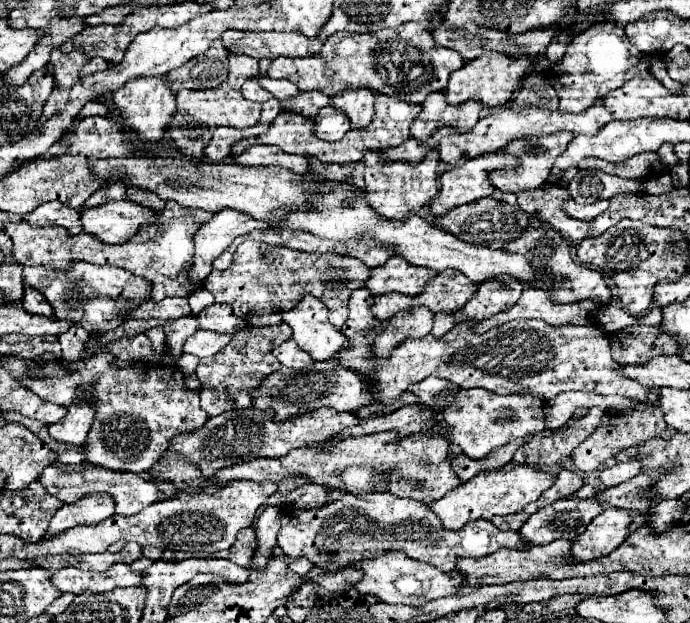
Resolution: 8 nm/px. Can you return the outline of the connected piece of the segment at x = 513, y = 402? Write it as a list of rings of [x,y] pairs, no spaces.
[[[470,388],[462,390],[456,400],[442,412],[444,434],[462,448],[468,458],[486,458],[492,450],[506,446],[512,440],[526,440],[528,436],[544,430],[542,402],[532,396],[500,396],[488,390]]]

